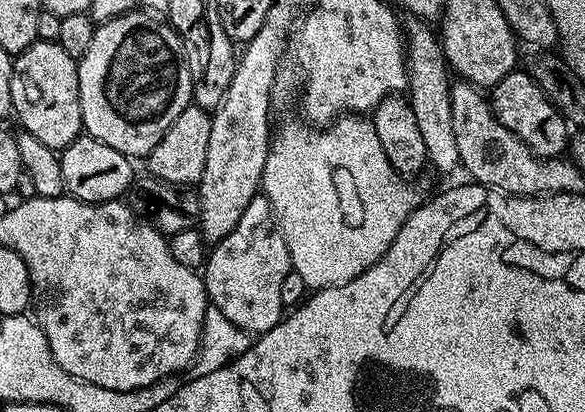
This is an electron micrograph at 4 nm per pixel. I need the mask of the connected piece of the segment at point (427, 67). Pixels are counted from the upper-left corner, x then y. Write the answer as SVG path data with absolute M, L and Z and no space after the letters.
M422 20L407 21L404 26L406 40L406 90L408 101L413 114L416 115L416 124L420 127L420 137L424 140L426 156L431 167L435 166L442 174L450 174L459 169L458 153L456 152L456 131L452 129L452 71L446 65L446 57L442 54L442 44L437 33L429 30L427 23Z

